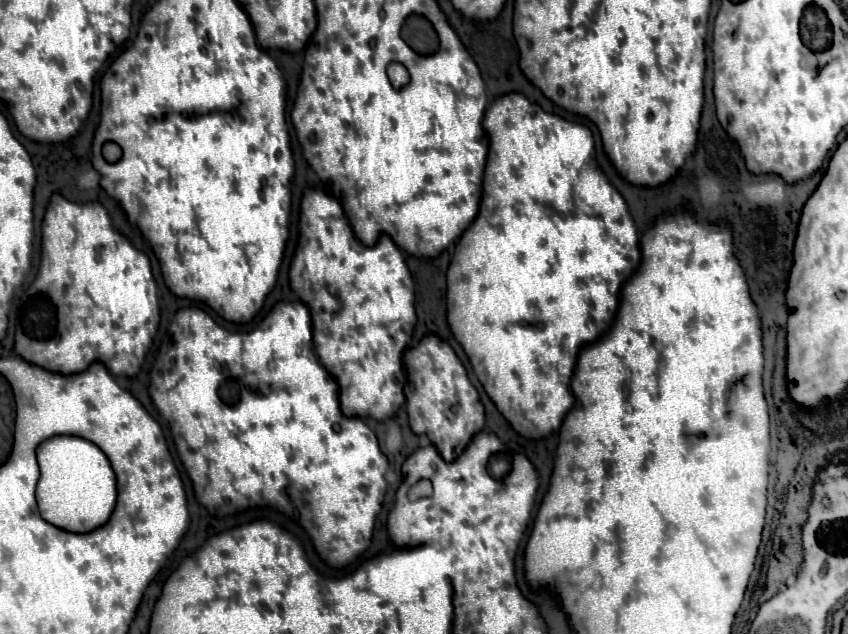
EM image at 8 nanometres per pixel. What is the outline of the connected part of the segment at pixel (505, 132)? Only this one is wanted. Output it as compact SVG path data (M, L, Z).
M511 92L505 96L499 96L485 112L483 128L489 134L489 156L487 156L487 168L483 178L483 198L481 208L473 224L461 234L457 248L455 248L455 260L449 264L447 270L447 320L451 326L453 336L463 346L477 378L481 380L485 392L495 402L499 412L509 420L509 424L523 434L525 438L543 438L551 432L559 430L563 416L569 410L569 380L573 376L573 364L577 360L577 352L589 342L593 342L601 332L605 330L605 322L609 317L609 308L618 308L621 284L625 282L627 270L635 270L641 260L639 250L639 236L637 228L633 224L633 218L627 210L627 204L623 196L617 192L617 188L609 182L609 178L601 172L597 160L595 160L595 144L593 134L587 126L569 122L561 116L547 114L539 104L529 102L523 94Z

